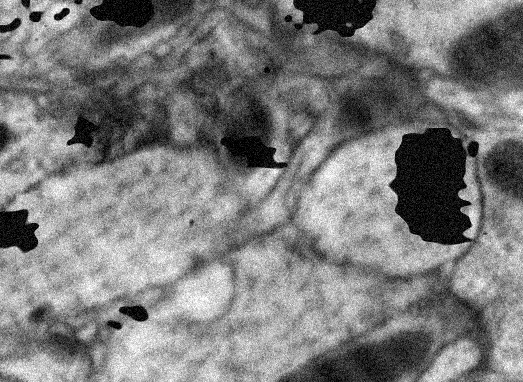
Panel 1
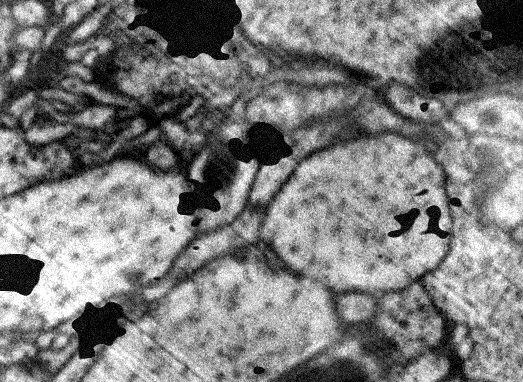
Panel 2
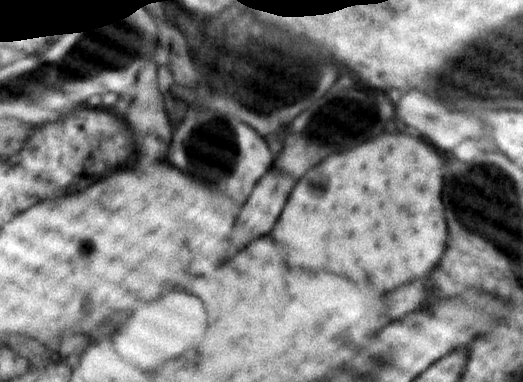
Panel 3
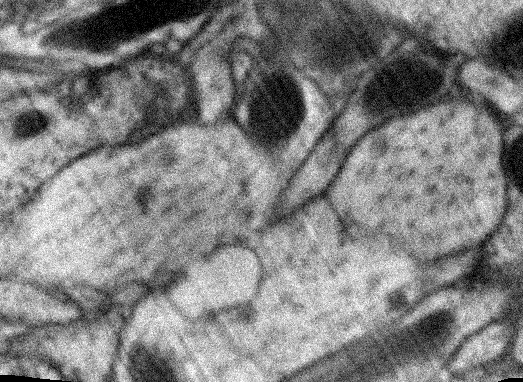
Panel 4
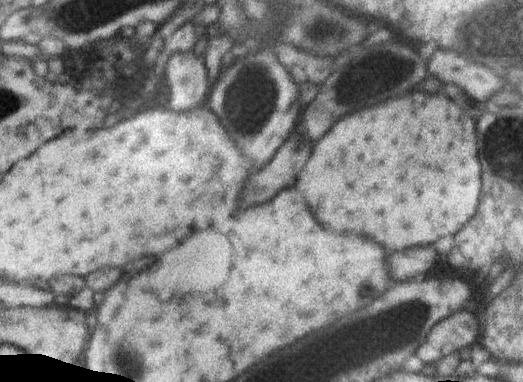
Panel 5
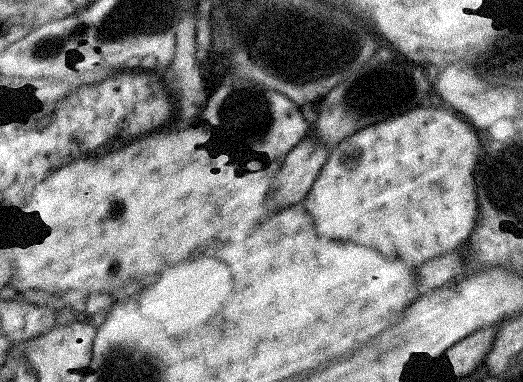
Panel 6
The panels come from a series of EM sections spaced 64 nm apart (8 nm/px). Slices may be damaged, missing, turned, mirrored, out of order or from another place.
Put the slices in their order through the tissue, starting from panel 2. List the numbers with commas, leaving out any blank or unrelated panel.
2, 1, 5, 4, 3, 6

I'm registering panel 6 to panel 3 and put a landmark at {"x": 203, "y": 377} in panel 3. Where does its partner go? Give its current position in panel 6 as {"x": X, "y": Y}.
{"x": 228, "y": 344}

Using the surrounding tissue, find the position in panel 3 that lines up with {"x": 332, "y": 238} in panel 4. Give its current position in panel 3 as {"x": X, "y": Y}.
{"x": 277, "y": 280}

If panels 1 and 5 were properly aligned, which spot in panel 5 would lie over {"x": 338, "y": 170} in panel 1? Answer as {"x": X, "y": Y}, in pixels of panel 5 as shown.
{"x": 338, "y": 143}

